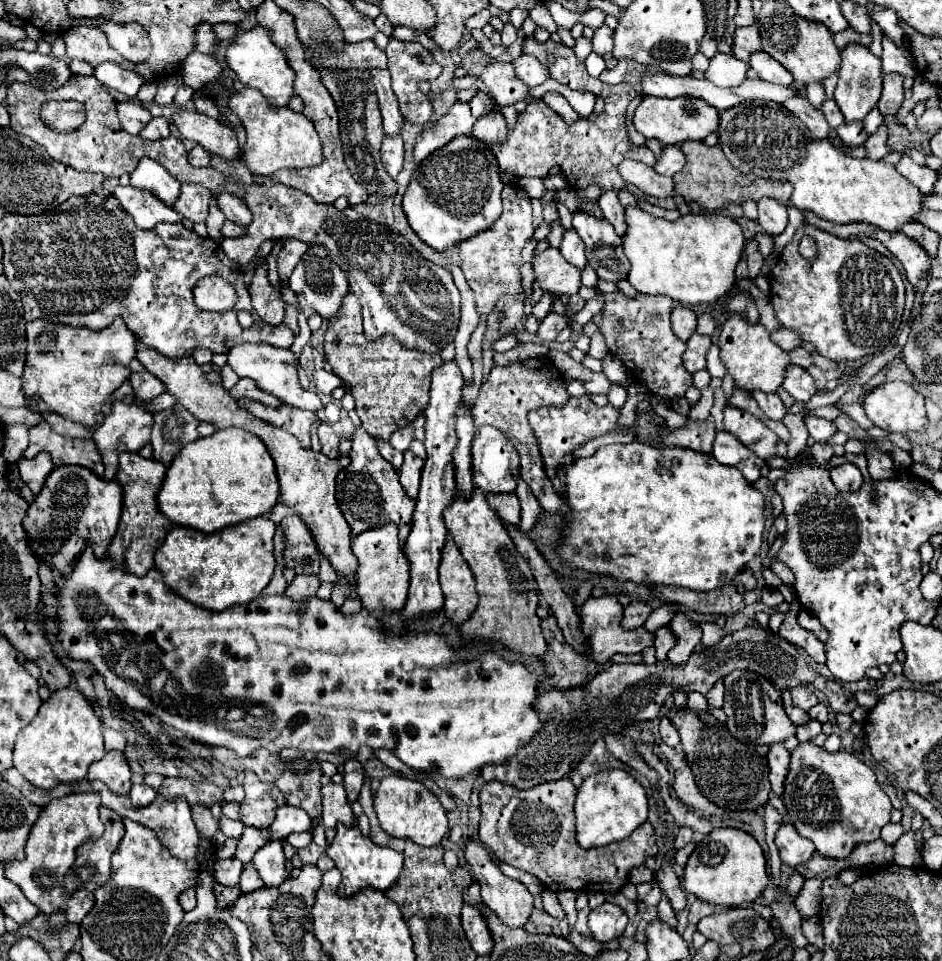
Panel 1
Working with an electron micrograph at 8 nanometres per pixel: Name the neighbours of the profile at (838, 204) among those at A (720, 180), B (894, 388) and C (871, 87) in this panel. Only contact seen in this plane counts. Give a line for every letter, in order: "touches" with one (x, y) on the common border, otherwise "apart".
A: touches (756, 175)
B: apart
C: apart

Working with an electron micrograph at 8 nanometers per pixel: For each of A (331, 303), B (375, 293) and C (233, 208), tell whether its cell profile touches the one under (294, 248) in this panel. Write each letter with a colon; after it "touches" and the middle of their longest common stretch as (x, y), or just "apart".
A: touches (297, 263)
B: touches (296, 239)
C: apart

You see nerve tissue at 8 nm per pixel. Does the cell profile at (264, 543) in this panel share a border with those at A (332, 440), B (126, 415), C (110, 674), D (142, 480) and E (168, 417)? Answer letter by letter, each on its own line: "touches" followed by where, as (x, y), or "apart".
A: apart
B: apart
C: touches (194, 602)
D: touches (158, 547)
E: apart

